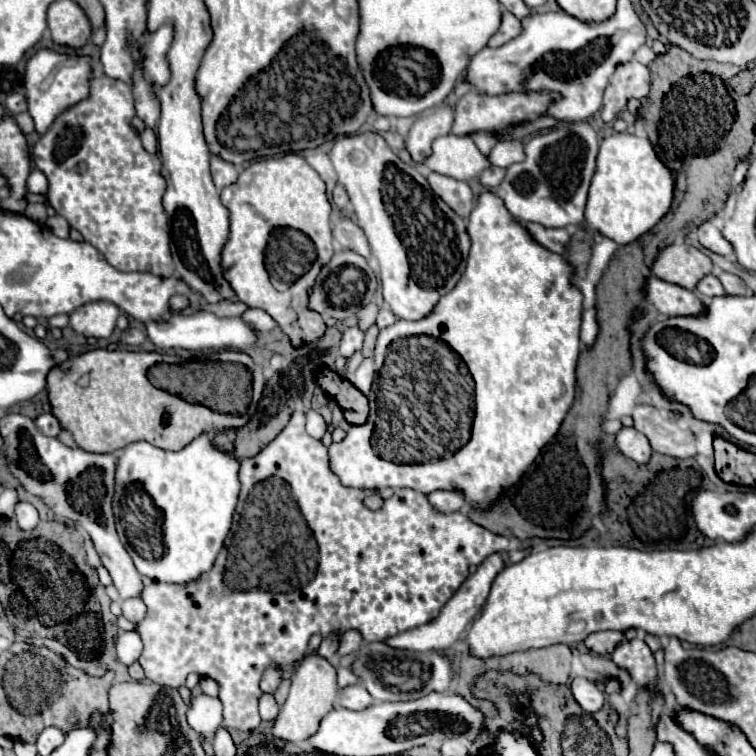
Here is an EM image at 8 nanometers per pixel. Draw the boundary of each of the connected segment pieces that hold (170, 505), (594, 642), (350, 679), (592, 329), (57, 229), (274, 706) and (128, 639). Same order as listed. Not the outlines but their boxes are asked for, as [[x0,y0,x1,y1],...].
[[112,433,240,585],[586,631,624,655],[338,667,362,687],[580,309,598,345],[46,215,70,239],[260,695,278,721],[116,631,142,665]]

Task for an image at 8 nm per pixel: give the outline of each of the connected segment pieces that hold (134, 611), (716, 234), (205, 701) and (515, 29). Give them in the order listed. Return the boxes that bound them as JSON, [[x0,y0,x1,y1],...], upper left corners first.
[[122,597,146,623],[698,221,732,257],[186,693,224,741],[494,11,520,47]]

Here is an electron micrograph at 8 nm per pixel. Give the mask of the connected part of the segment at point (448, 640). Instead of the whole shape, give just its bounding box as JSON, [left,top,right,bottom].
[384,555,504,653]

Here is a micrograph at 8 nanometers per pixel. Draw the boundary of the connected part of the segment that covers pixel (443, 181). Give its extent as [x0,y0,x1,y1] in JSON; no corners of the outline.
[428,173,474,217]

